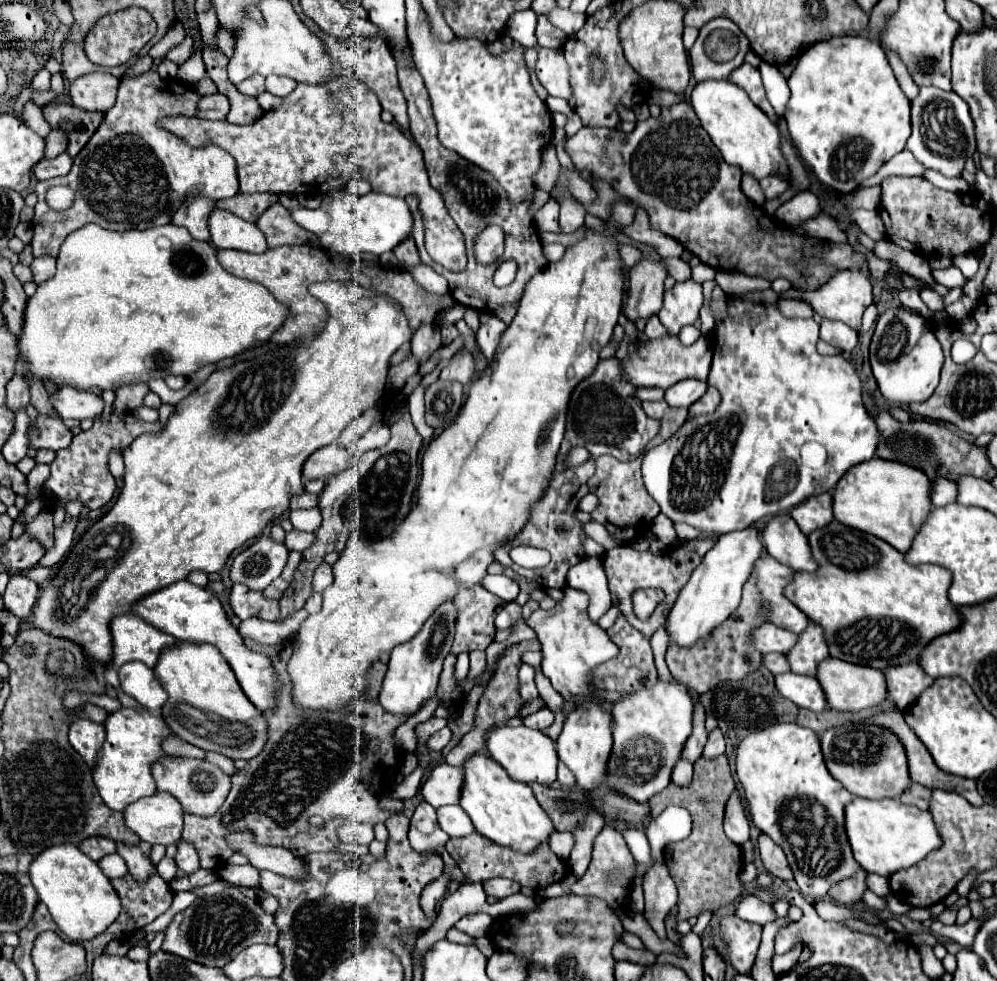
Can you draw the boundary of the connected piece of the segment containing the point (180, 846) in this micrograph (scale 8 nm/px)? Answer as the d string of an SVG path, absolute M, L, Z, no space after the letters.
M179 841L177 843L177 855L175 855L175 863L179 869L183 869L187 875L195 873L199 869L199 857L195 847L189 841Z

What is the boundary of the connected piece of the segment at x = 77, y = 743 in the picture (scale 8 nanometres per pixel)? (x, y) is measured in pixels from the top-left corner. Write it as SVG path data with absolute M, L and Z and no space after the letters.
M77 719L69 727L69 743L93 769L93 765L97 765L97 749L105 743L105 727L87 719Z

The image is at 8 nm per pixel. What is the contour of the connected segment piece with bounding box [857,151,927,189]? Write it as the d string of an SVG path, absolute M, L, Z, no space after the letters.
M903 151L903 153L898 153L897 155L893 156L887 165L883 165L883 167L879 169L879 173L877 173L877 175L873 175L869 181L863 181L863 183L861 183L861 187L857 187L857 189L877 185L877 183L881 183L885 177L891 175L922 175L926 169L927 168L923 167L921 163L915 161L912 153L909 153L909 151Z

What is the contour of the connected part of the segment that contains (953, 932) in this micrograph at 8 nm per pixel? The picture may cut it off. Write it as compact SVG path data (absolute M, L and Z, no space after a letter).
M969 919L965 925L943 925L941 921L931 923L931 931L935 937L947 937L963 947L973 945L979 927L981 927L981 919Z

